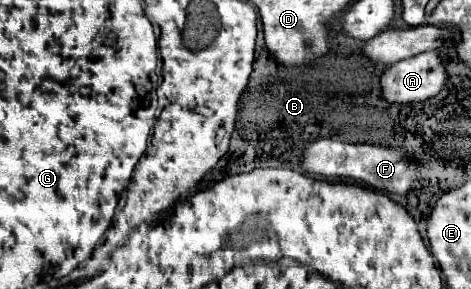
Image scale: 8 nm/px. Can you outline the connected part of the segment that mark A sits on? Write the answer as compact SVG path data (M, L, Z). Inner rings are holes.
M424 52L406 60L400 60L386 68L380 76L380 94L388 104L410 104L410 102L424 102L430 96L436 96L446 86L448 74L444 70L444 62L440 60L438 52Z

